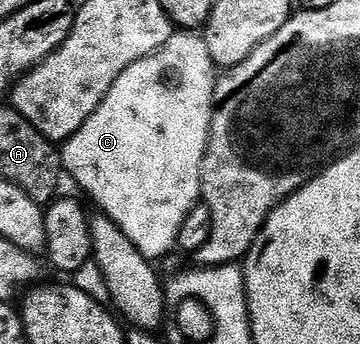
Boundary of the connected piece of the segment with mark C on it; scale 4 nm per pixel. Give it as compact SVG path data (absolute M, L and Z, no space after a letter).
M173 32L170 40L161 50L130 64L130 68L126 68L126 72L122 72L122 76L118 76L118 80L114 80L114 88L110 88L110 92L106 92L102 104L98 104L98 108L92 113L90 120L86 120L86 124L82 124L82 128L78 132L74 132L74 136L70 136L59 151L67 177L69 174L92 197L92 202L96 205L95 209L99 213L105 214L110 220L114 220L114 224L118 224L118 228L122 228L122 232L126 232L126 236L130 236L130 240L134 240L134 248L138 248L138 252L142 252L142 256L146 256L150 260L164 258L171 250L177 249L176 241L178 232L182 228L182 220L186 220L186 216L201 201L200 189L202 188L204 157L210 140L212 111L216 108L217 77L218 67L210 56L210 48L204 37L196 32Z

